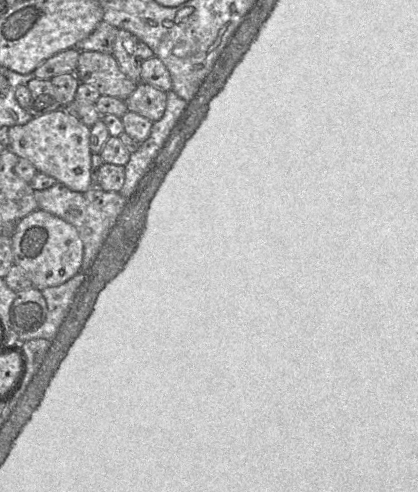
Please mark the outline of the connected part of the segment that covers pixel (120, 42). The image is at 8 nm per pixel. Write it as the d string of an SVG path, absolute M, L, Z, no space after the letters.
M118 29L112 55L118 62L121 70L132 80L141 82L142 59L138 56L139 39L129 31Z

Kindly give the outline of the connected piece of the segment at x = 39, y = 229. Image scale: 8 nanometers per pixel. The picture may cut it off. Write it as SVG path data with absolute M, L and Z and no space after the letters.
M37 209L20 220L12 237L12 253L17 265L42 291L58 286L80 272L83 259L83 242L77 229L63 219Z

